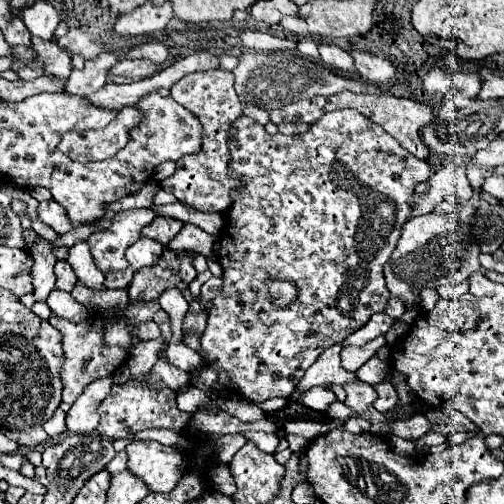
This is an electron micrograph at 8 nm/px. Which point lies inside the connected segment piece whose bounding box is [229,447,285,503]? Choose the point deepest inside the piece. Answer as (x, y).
(260, 467)

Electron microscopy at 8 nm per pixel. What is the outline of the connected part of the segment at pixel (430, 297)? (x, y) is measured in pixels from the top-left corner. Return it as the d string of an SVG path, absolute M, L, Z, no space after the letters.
M425 289L425 291L421 291L421 305L423 305L423 311L435 309L435 305L437 305L439 299L441 299L441 297L437 295L435 289Z

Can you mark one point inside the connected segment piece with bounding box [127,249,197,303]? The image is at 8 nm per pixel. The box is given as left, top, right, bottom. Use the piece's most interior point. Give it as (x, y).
(173, 270)

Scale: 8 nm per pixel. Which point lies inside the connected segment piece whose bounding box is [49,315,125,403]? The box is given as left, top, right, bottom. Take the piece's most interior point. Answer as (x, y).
(87, 358)

